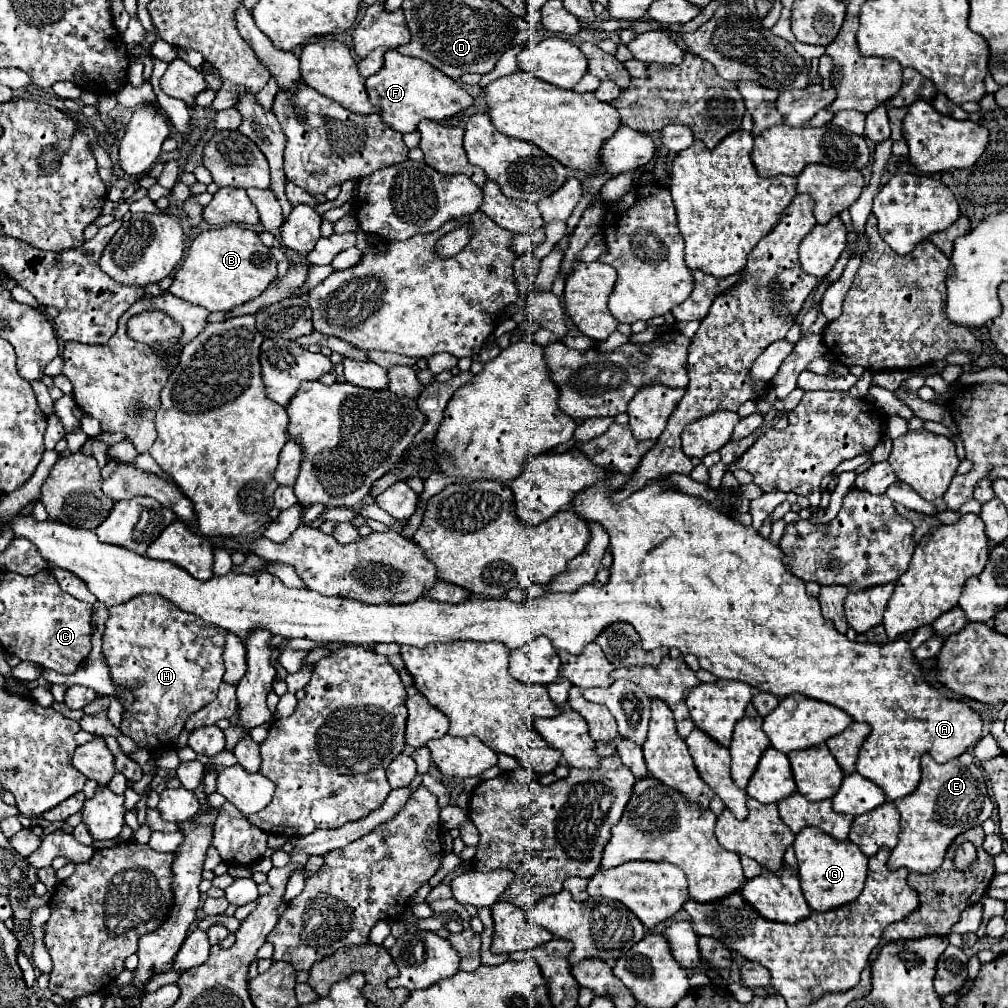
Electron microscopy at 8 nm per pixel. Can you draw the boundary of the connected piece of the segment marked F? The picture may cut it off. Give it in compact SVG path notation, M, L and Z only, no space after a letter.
M397 50L385 52L383 68L365 80L365 88L371 104L381 110L379 114L383 122L401 134L417 130L417 124L423 118L445 120L473 104L473 98L455 80L437 68L431 68L427 62L413 56L403 56Z

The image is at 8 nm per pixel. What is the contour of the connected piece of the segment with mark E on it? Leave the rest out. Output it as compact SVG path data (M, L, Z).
M925 754L921 758L921 770L923 776L915 792L893 800L901 814L901 832L899 844L891 850L887 862L889 870L903 866L915 872L933 872L941 866L945 850L953 838L973 826L983 824L993 812L993 802L985 794L985 782L977 766L957 766L955 760L939 764Z

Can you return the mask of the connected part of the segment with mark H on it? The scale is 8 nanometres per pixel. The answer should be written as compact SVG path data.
M139 594L125 604L111 606L107 630L103 636L103 654L111 668L115 686L127 686L137 696L137 700L129 708L125 708L121 732L133 738L143 748L159 750L171 746L179 736L179 732L183 730L187 716L191 716L193 712L201 710L211 700L215 700L225 672L221 660L223 644L225 644L223 628L213 624L201 624L193 614L175 608L175 604L169 604L169 600L161 596Z

